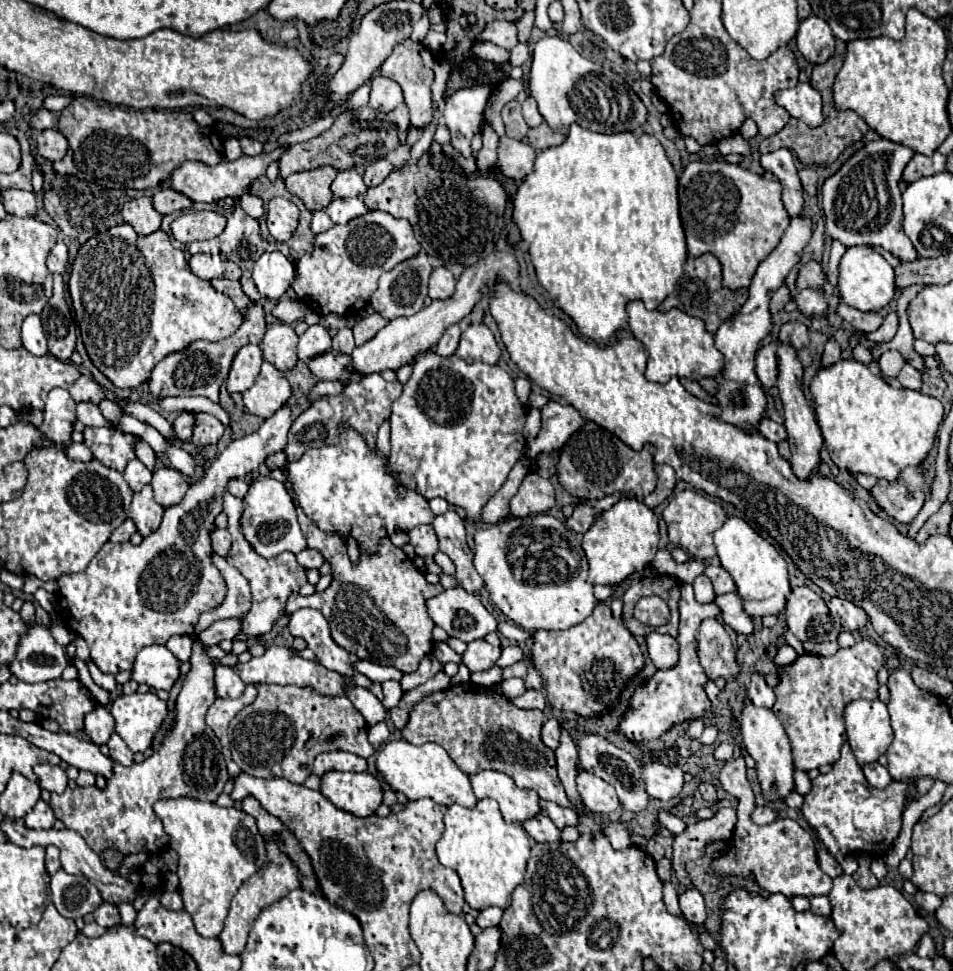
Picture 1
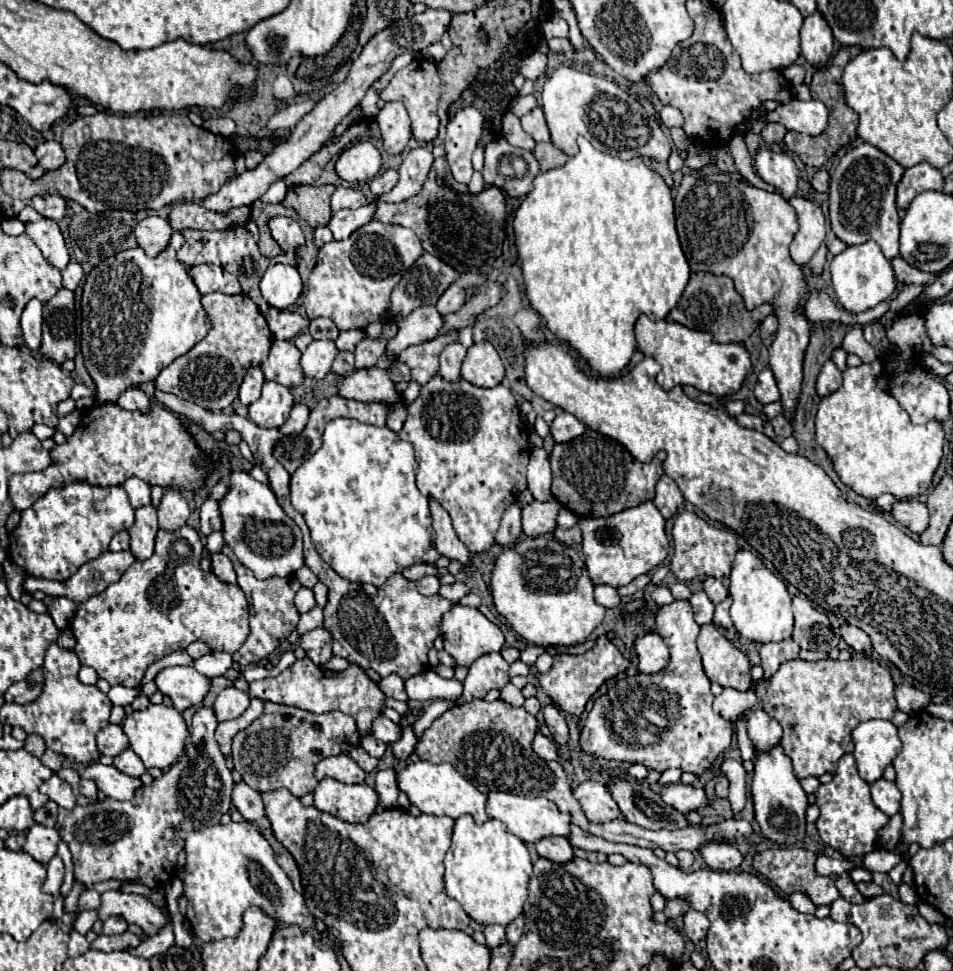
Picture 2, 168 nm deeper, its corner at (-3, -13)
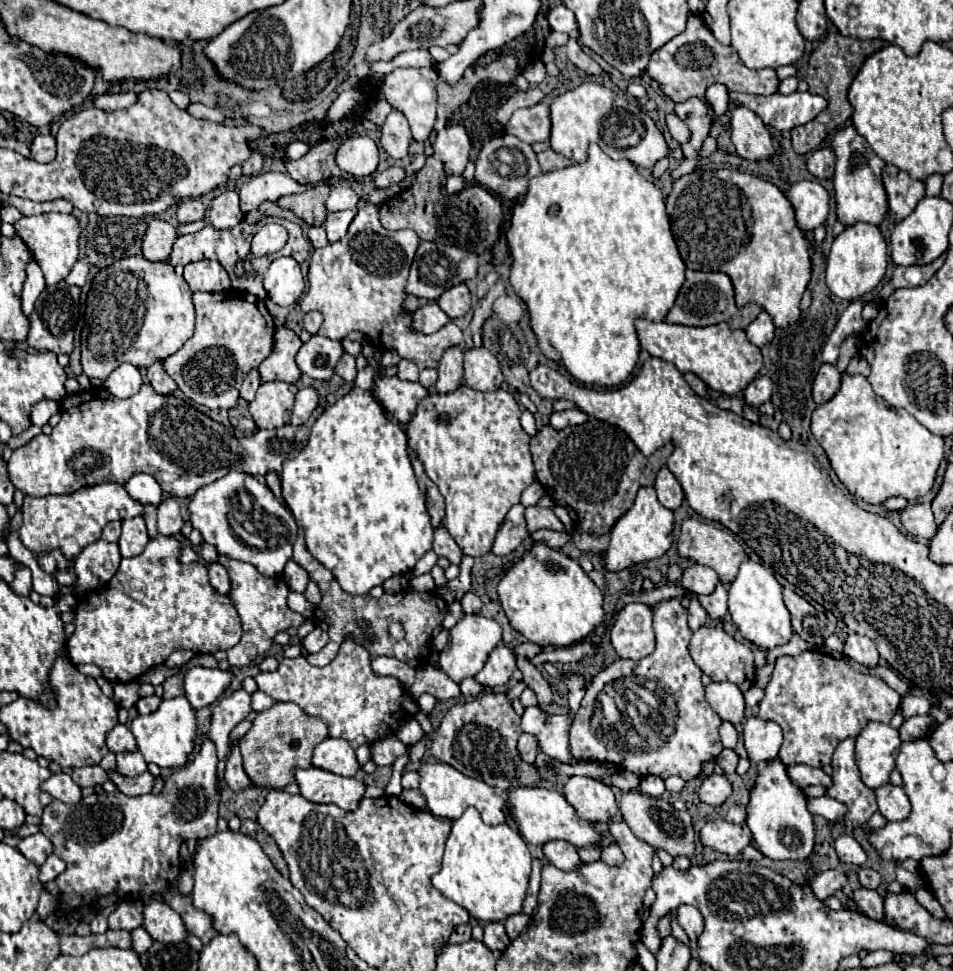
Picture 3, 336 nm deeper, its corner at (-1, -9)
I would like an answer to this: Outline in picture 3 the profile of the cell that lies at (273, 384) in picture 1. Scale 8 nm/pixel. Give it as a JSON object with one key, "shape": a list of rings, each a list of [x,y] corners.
{"shape":[[[283,381],[261,383],[255,399],[249,403],[249,413],[257,427],[261,429],[277,429],[289,423],[289,415],[293,409],[293,387]]]}

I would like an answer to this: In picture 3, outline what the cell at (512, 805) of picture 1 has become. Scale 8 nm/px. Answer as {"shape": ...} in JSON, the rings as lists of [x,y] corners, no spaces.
{"shape":[[[541,787],[511,789],[505,799],[505,813],[511,821],[517,823],[523,839],[531,845],[543,845],[553,839],[569,841],[575,847],[597,845],[597,831],[593,831],[593,825],[589,821],[579,819],[573,807],[567,803],[567,799],[557,791],[549,791]]]}

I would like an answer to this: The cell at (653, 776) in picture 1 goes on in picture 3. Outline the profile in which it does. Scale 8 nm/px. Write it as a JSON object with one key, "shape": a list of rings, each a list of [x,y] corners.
{"shape":[[[711,775],[701,781],[697,789],[697,797],[701,803],[707,805],[721,805],[731,795],[731,785],[725,775]]]}

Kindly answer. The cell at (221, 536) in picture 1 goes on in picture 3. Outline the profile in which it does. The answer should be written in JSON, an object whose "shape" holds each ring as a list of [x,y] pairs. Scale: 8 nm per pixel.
{"shape":[[[215,561],[215,563],[209,563],[207,569],[209,569],[209,581],[211,581],[211,585],[213,585],[219,593],[227,595],[229,589],[231,589],[231,579],[229,579],[227,569],[225,569],[221,563],[217,563],[217,561]]]}

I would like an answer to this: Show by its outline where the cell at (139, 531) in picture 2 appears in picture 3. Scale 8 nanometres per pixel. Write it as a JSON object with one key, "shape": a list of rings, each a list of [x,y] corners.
{"shape":[[[133,517],[123,521],[123,533],[119,537],[119,551],[123,557],[141,555],[147,543],[149,543],[149,535],[143,517]]]}

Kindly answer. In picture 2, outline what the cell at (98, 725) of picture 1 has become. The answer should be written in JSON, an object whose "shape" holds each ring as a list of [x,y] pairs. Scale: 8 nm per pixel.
{"shape":[[[107,725],[97,733],[97,747],[103,755],[115,757],[129,747],[129,739],[123,733],[121,725]]]}

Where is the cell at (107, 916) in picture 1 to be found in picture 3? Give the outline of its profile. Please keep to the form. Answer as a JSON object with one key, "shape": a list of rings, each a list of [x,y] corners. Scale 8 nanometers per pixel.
{"shape":[[[123,901],[109,915],[109,929],[127,929],[133,931],[141,927],[141,901]]]}

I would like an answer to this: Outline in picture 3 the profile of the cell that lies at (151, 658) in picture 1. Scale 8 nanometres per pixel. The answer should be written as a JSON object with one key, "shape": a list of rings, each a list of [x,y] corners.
{"shape":[[[191,667],[183,677],[183,691],[193,709],[201,709],[217,701],[217,697],[231,683],[231,673],[221,669]]]}

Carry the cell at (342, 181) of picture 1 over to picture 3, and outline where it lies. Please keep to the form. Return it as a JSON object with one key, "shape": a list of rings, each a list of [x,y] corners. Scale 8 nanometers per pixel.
{"shape":[[[339,183],[337,187],[331,189],[331,195],[327,199],[327,211],[345,211],[353,209],[359,203],[359,195],[353,191],[351,185]]]}

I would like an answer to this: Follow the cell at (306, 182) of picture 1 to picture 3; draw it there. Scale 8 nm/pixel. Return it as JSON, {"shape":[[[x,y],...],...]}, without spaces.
{"shape":[[[317,185],[317,187],[303,191],[303,193],[281,197],[277,201],[277,205],[281,209],[291,209],[307,225],[323,225],[325,217],[327,217],[325,201],[329,197],[329,191],[331,189],[327,185]]]}

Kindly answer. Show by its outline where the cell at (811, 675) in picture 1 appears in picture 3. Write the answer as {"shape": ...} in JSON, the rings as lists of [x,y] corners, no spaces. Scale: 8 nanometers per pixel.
{"shape":[[[805,651],[797,657],[779,657],[773,669],[773,677],[765,687],[765,697],[759,703],[759,717],[777,721],[783,729],[785,741],[779,751],[779,759],[787,765],[805,763],[809,767],[823,767],[831,763],[835,747],[847,737],[857,737],[867,721],[889,723],[901,705],[901,695],[895,693],[881,677],[859,673],[847,661],[837,661],[823,651]]]}

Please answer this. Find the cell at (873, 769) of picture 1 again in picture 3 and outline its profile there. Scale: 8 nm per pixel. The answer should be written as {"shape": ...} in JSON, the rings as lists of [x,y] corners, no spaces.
{"shape":[[[883,785],[879,789],[875,789],[877,795],[877,803],[879,803],[879,813],[889,819],[889,821],[901,821],[909,815],[911,811],[911,803],[903,791],[903,787],[897,785]]]}

